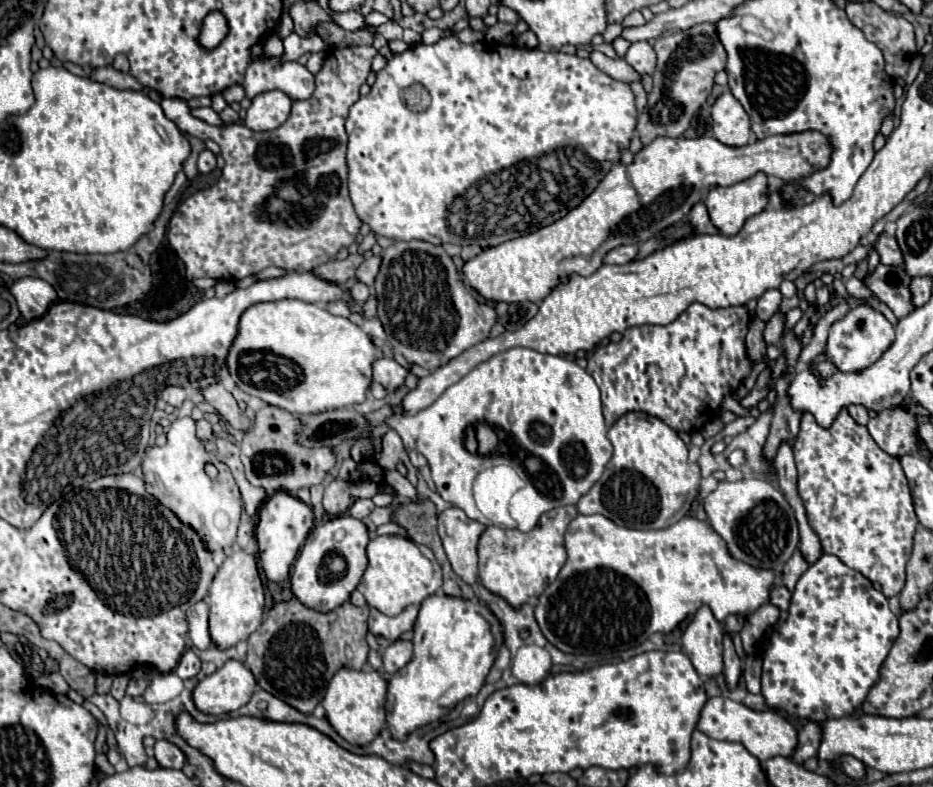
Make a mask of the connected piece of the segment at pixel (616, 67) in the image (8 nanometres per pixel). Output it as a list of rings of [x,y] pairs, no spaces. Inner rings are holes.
[[[592,52],[590,54],[590,60],[602,70],[606,72],[608,76],[612,76],[614,80],[620,80],[620,82],[626,82],[626,84],[632,84],[632,82],[642,82],[642,76],[626,62],[626,60],[612,60],[600,52]]]

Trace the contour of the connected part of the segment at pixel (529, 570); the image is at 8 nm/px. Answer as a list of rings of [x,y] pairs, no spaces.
[[[574,506],[554,508],[546,512],[540,518],[538,526],[528,534],[510,528],[488,526],[478,542],[478,576],[482,586],[486,586],[492,594],[504,598],[514,610],[518,610],[530,598],[540,596],[542,590],[546,590],[546,586],[554,582],[566,562],[564,534],[576,514],[578,512]]]

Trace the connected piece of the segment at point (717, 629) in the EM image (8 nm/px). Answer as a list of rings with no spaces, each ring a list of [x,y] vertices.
[[[704,606],[696,612],[682,636],[684,654],[694,660],[700,676],[716,678],[722,674],[722,624]]]

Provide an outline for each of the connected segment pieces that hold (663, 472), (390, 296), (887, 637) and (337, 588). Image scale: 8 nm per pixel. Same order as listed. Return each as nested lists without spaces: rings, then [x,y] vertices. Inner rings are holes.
[[[630,412],[622,416],[608,432],[608,440],[614,446],[614,456],[608,462],[602,478],[592,486],[588,494],[584,494],[578,502],[578,508],[582,514],[602,514],[616,522],[618,526],[638,528],[638,530],[658,530],[666,528],[668,524],[679,521],[689,511],[696,492],[692,488],[700,482],[700,466],[696,462],[688,460],[688,448],[678,438],[678,434],[660,419],[648,416],[642,412]]]
[[[420,240],[394,242],[382,252],[382,268],[374,282],[378,318],[384,324],[388,342],[410,364],[436,370],[488,338],[496,322],[496,310],[474,300],[464,286],[452,258],[442,246]]]
[[[824,554],[798,580],[792,592],[790,614],[762,644],[762,696],[772,710],[784,710],[802,720],[830,720],[850,716],[880,678],[880,666],[898,638],[898,616],[888,608],[888,598],[860,572]]]
[[[350,514],[336,516],[334,520],[328,520],[320,526],[316,526],[310,534],[306,544],[300,548],[296,562],[290,572],[290,582],[292,582],[292,594],[304,604],[314,610],[330,612],[338,608],[342,602],[346,602],[356,590],[364,570],[366,570],[366,544],[368,544],[368,530],[366,526],[352,518]],[[330,562],[340,562],[344,568],[340,572],[330,572],[326,564]]]

